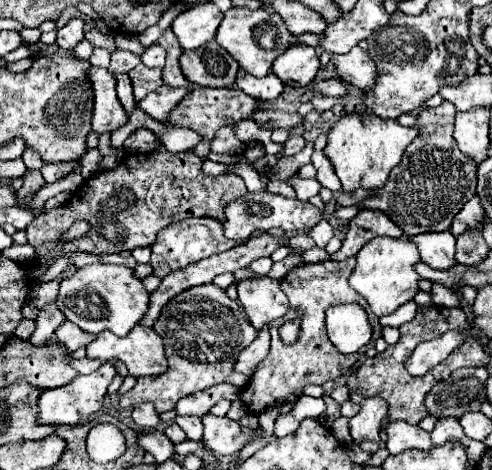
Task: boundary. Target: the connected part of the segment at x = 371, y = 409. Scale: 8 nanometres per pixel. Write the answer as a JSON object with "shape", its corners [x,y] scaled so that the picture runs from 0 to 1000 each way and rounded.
{"shape":[[[756,843],[748,851],[736,851],[736,868],[732,877],[711,889],[711,923],[720,932],[720,940],[736,940],[736,936],[756,936],[756,940],[772,940],[772,898],[785,885],[789,860],[780,860],[768,843]]]}

